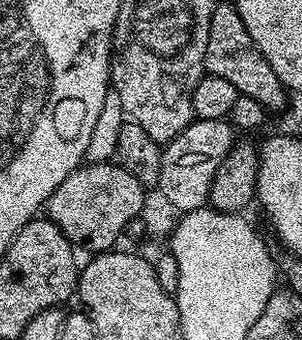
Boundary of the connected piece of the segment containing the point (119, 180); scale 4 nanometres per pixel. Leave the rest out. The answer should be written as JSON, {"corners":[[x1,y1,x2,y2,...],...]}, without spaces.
{"corners":[[83,163,72,170,68,179,56,187,44,204,45,216,66,236,79,250,91,249,91,254,97,255,110,251,123,236,125,228,132,219,143,216,142,204,146,201,147,190,134,175,117,163,89,164]]}

